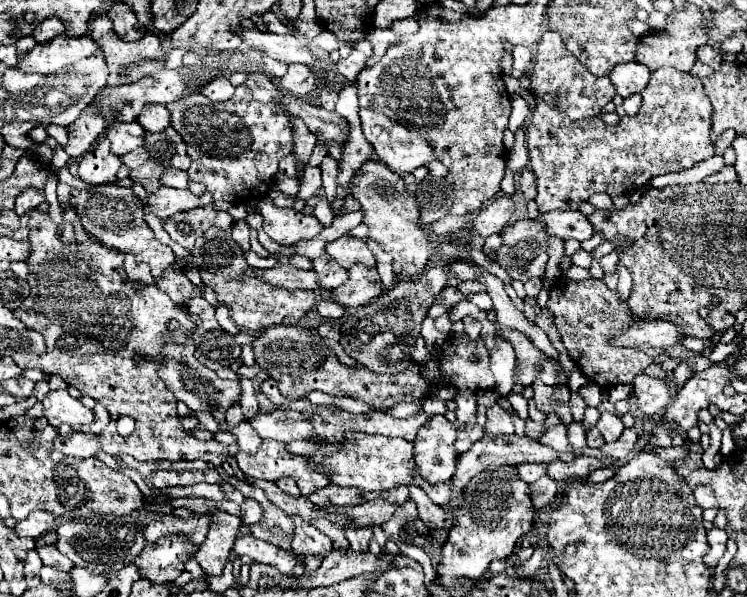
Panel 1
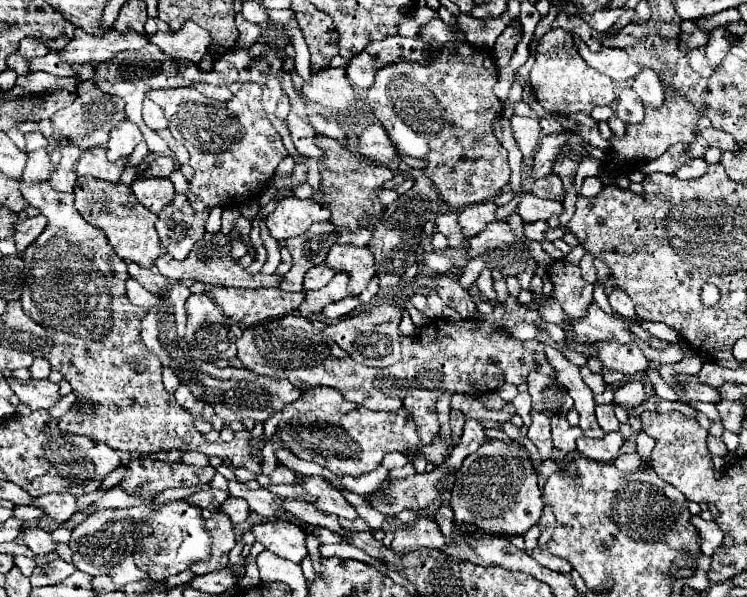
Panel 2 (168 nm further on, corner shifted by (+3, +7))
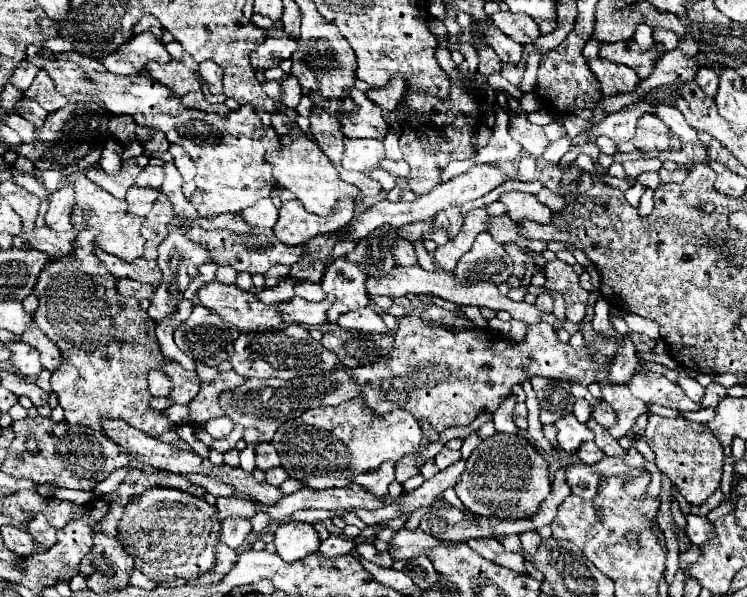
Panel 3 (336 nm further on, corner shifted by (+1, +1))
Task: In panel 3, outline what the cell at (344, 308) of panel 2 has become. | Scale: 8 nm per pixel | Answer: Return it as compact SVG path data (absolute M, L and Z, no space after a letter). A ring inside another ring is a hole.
M369 308L341 314L337 326L345 328L345 330L361 330L361 332L377 332L377 334L389 332L389 328L383 324L383 320Z

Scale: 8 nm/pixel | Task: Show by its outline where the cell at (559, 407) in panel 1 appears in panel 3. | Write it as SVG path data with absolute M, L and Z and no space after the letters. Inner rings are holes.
M533 376L531 384L533 384L533 390L535 390L539 406L541 406L543 424L555 424L559 418L565 418L567 414L573 412L575 398L573 398L567 382Z

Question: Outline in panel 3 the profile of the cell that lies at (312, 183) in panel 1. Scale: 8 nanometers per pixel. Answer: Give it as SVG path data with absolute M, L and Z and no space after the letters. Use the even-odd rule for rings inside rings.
M289 76L289 80L283 80L283 82L281 82L281 98L283 98L285 106L297 108L301 94L303 94L303 90L301 90L299 82L297 82L293 76Z

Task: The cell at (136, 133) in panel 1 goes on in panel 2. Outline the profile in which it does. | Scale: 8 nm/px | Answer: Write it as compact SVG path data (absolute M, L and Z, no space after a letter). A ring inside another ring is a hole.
M121 120L109 134L107 160L117 162L119 158L131 154L139 142L143 142L143 136L141 136L139 128L129 120Z

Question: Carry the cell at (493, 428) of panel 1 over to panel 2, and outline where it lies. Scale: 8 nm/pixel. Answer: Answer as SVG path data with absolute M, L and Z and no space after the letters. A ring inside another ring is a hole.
M467 418L465 420L465 426L463 426L463 436L461 436L461 442L453 448L453 452L447 456L445 464L449 466L447 470L451 472L451 468L459 468L463 464L463 460L469 456L469 454L475 454L481 446L481 442L485 442L485 426L479 422L479 420L471 420Z

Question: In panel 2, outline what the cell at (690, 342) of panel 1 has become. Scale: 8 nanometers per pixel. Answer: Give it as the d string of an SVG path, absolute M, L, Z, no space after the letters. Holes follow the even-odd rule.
M639 320L641 328L645 332L649 332L651 336L659 338L659 340L665 340L665 342L679 342L679 334L669 330L667 324L661 324L661 322L649 322L649 320Z

